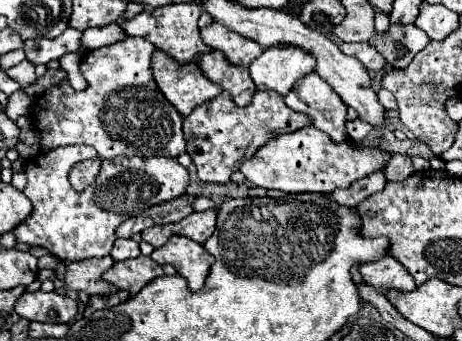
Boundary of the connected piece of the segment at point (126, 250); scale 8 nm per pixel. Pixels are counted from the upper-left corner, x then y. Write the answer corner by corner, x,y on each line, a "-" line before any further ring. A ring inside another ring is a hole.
117,239
115,245
113,245
113,251
111,251
113,261
133,259
133,257
139,257
139,255
141,255
141,251
139,251
139,243
135,239

